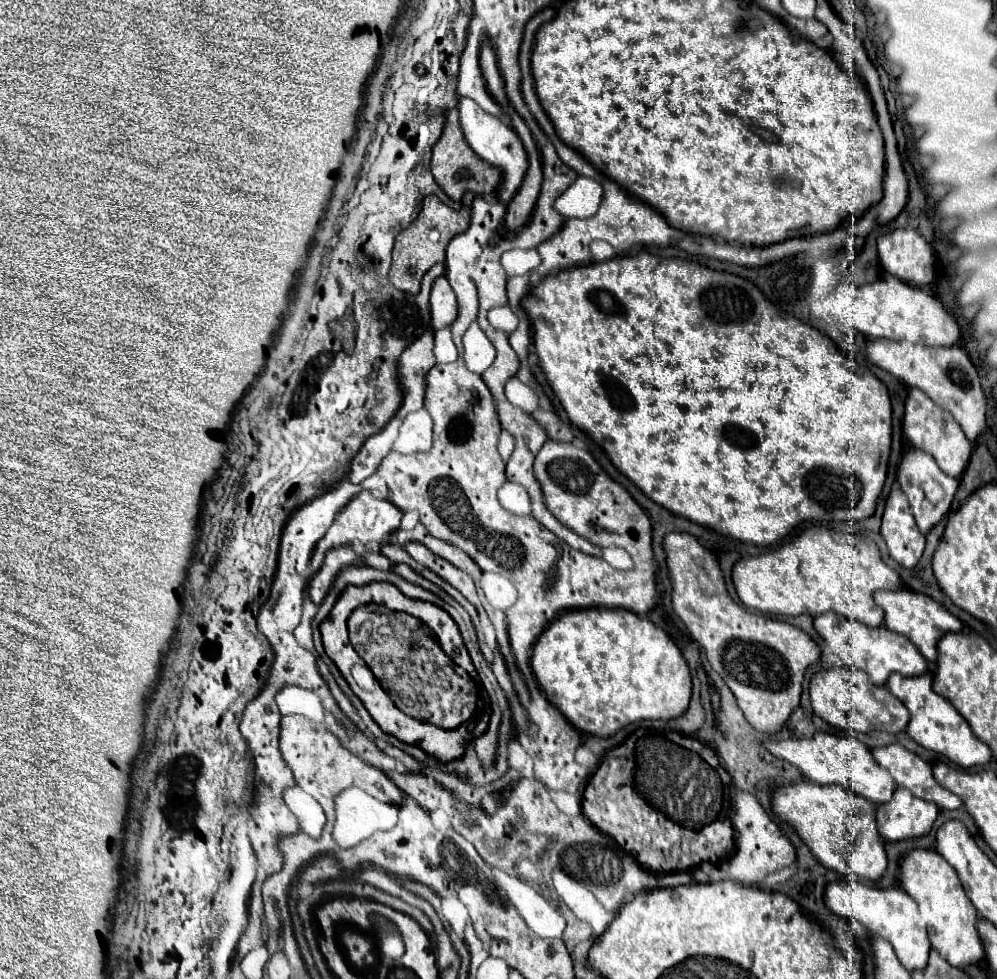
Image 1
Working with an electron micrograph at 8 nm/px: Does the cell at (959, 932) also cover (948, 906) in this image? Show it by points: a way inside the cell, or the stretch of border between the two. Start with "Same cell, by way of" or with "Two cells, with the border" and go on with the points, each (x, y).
Same cell, by way of (952, 919)

